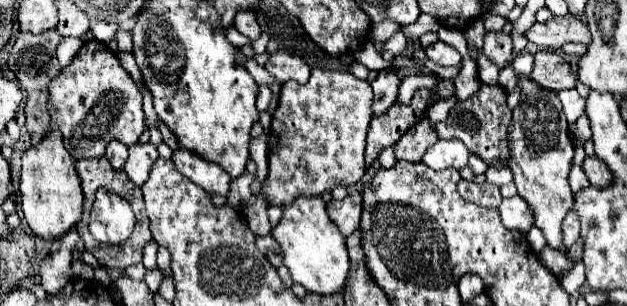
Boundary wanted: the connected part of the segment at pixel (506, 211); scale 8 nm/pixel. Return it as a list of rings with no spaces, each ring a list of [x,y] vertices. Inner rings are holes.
[[[519,195],[503,199],[497,211],[507,229],[517,229],[527,233],[533,227],[533,213],[529,213],[529,205],[525,205],[525,201],[521,201]]]

